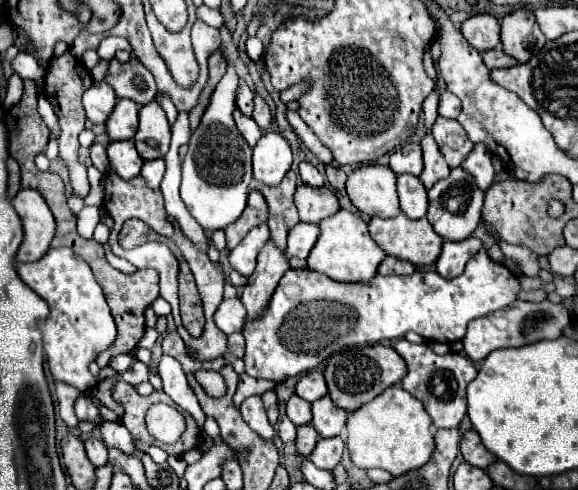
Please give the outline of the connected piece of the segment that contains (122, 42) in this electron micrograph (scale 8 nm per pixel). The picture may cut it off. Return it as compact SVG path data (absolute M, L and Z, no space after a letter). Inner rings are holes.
M103 38L101 44L97 46L99 58L105 58L105 60L113 58L117 50L127 50L127 52L135 58L135 54L133 54L133 50L131 50L131 44L129 44L129 40L125 40L125 38Z

